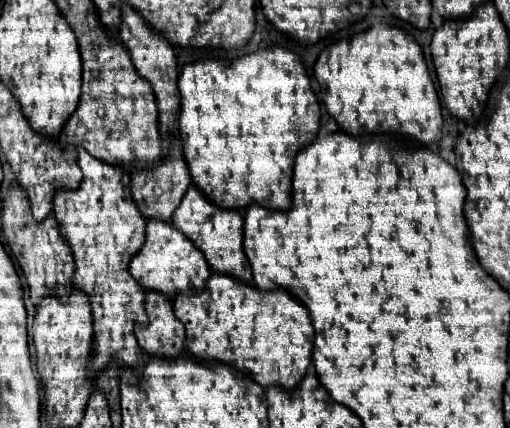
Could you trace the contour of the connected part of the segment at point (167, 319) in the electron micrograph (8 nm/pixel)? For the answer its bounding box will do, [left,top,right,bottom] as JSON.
[135,290,185,358]

